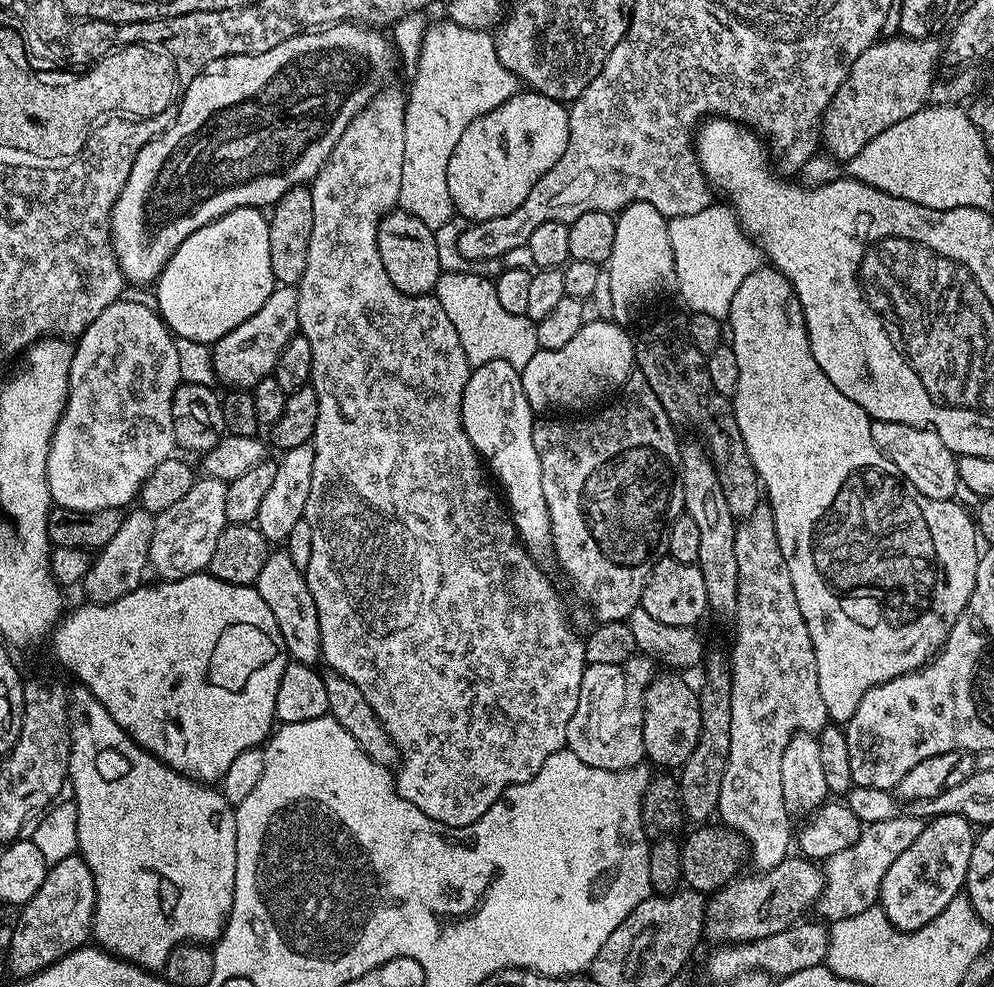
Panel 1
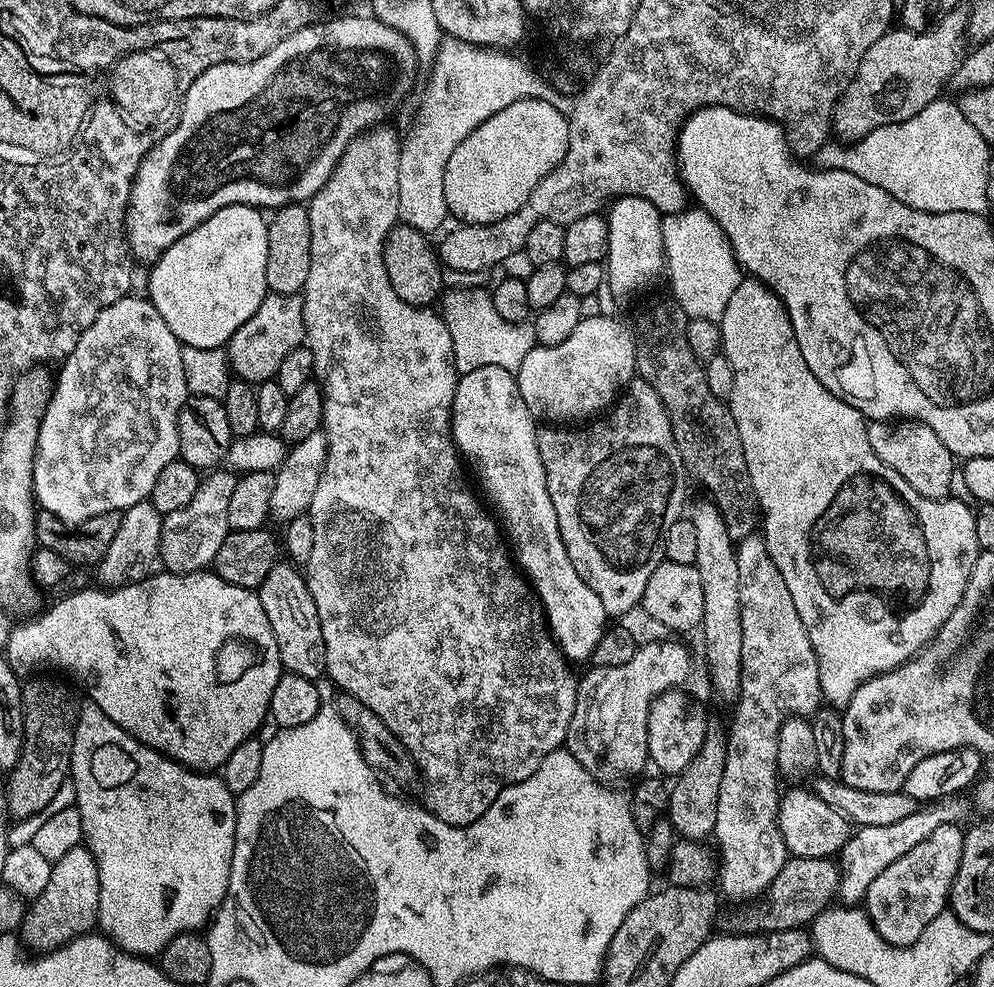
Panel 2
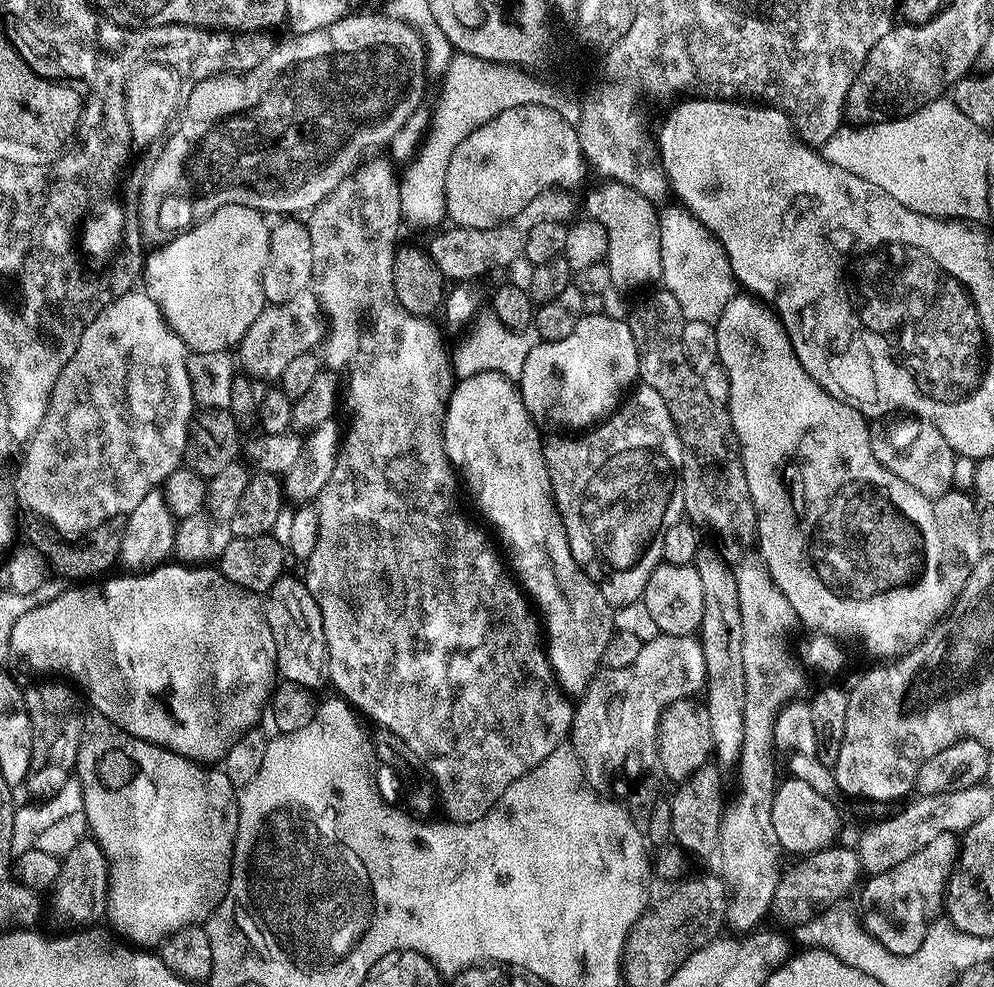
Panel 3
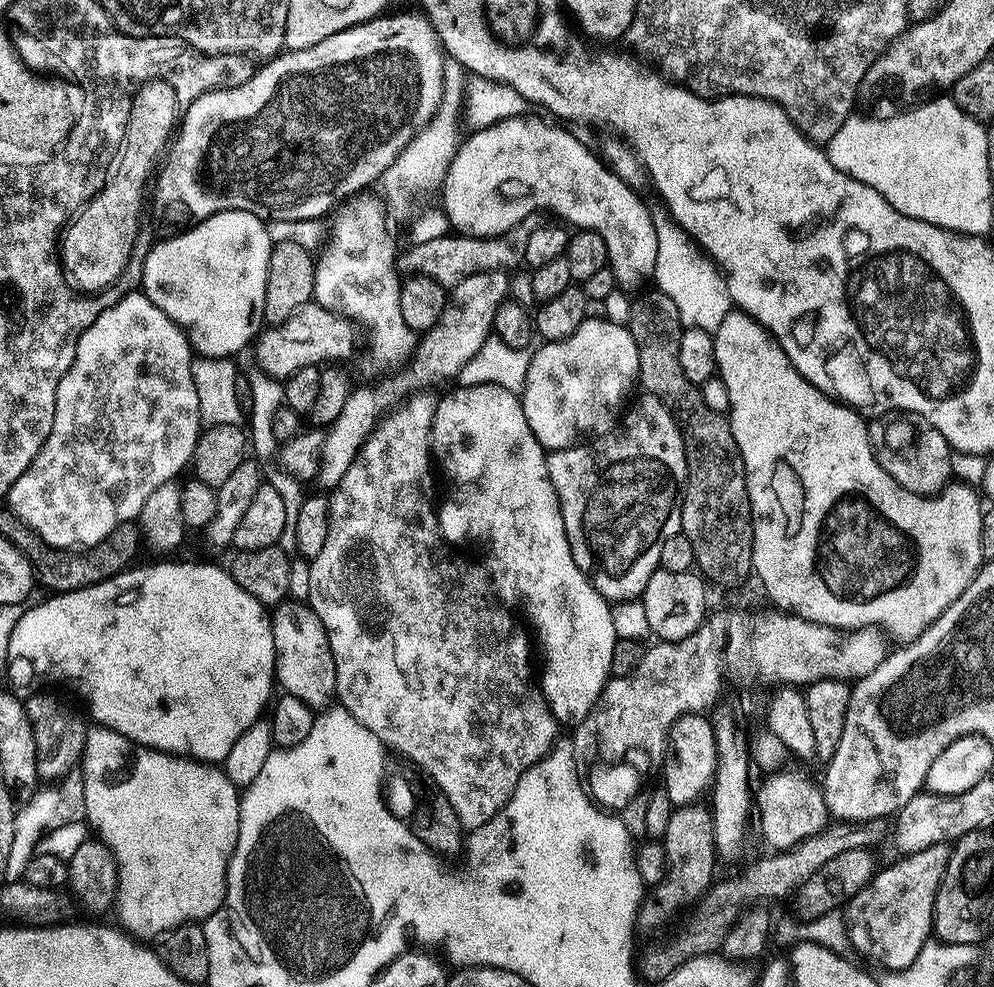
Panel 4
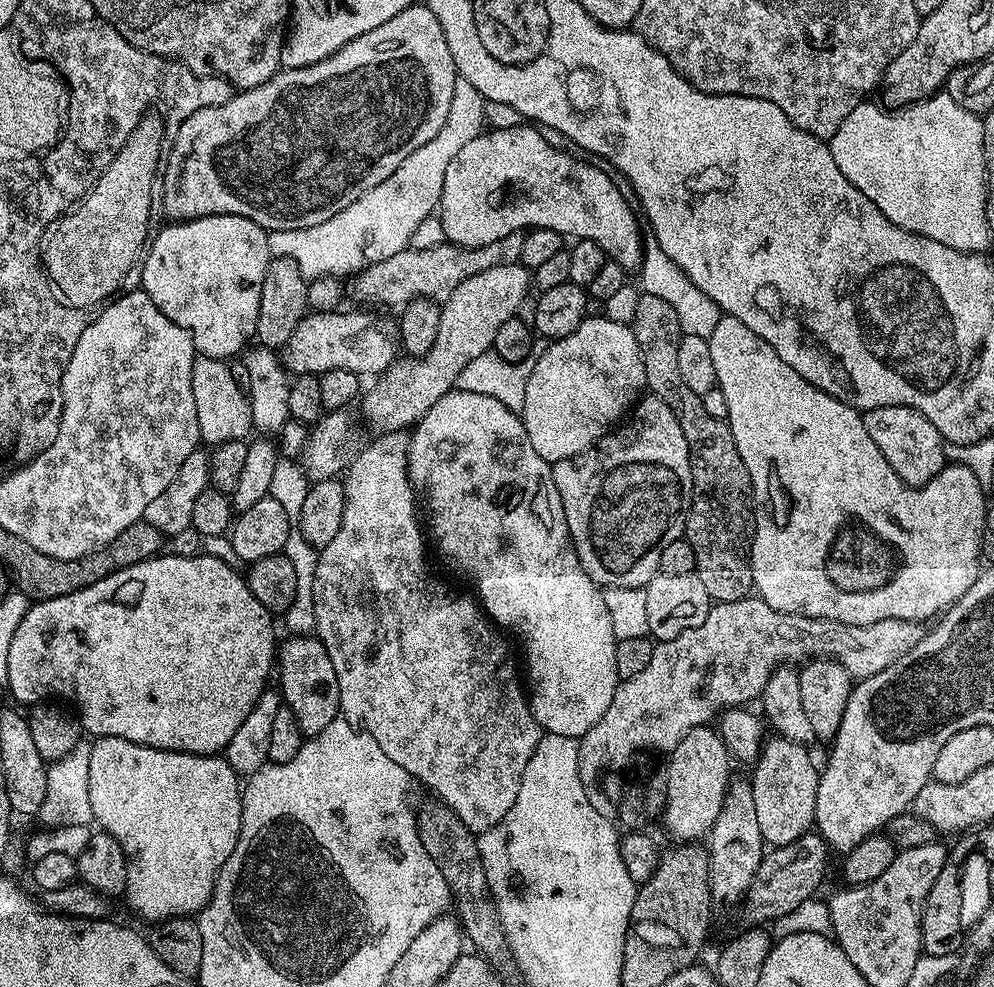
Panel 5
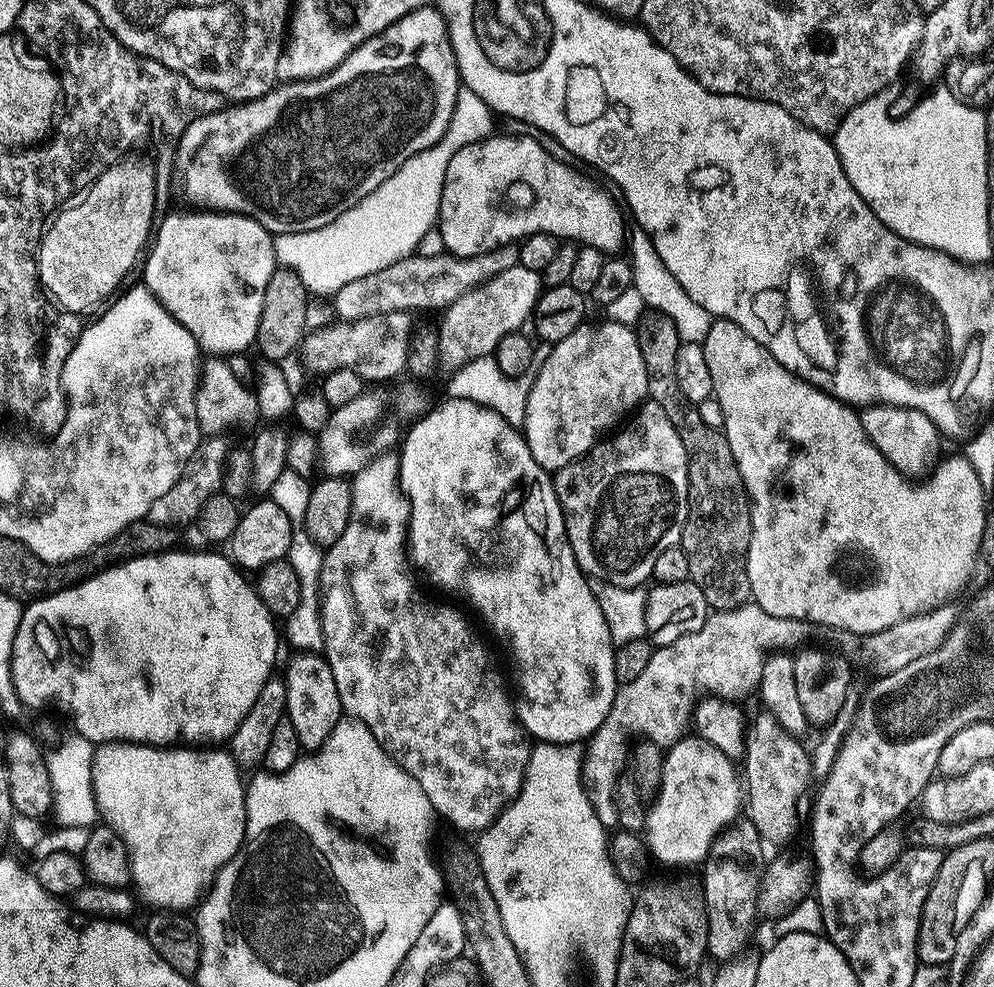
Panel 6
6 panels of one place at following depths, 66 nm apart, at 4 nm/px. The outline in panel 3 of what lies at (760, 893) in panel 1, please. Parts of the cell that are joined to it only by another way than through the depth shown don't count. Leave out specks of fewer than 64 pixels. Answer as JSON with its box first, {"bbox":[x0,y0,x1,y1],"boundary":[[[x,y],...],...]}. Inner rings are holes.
{"bbox":[771,846,862,926],"boundary":[[[830,846],[823,852],[792,869],[784,877],[775,881],[775,892],[771,911],[784,924],[803,926],[811,922],[818,914],[828,908],[835,908],[840,900],[852,888],[856,875],[861,875],[862,869],[857,851],[843,846]]]}

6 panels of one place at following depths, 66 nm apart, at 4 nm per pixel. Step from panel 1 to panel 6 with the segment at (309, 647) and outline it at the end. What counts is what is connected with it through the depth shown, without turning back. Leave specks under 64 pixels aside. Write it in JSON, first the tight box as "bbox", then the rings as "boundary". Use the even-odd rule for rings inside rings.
{"bbox":[283,654,342,754],"boundary":[[[296,654],[293,657],[288,664],[288,674],[283,677],[288,707],[286,719],[294,726],[301,749],[305,753],[316,754],[327,743],[334,726],[342,719],[338,686],[327,659],[312,654]]]}

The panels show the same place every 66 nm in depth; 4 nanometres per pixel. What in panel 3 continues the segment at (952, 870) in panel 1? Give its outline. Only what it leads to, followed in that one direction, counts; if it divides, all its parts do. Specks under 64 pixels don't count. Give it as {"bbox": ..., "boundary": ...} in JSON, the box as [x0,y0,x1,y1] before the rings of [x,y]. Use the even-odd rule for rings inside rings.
{"bbox":[858,832,959,918],"boundary":[[[953,832],[938,834],[929,845],[906,858],[905,862],[892,867],[890,871],[882,872],[868,878],[863,890],[859,893],[858,904],[868,904],[868,900],[912,900],[908,908],[920,908],[920,900],[928,904],[928,914],[931,918],[943,905],[943,893],[947,882],[955,868],[956,857],[959,855],[959,839]],[[900,888],[912,888],[912,896],[896,896]],[[932,888],[936,888],[936,900],[932,900]]]}

